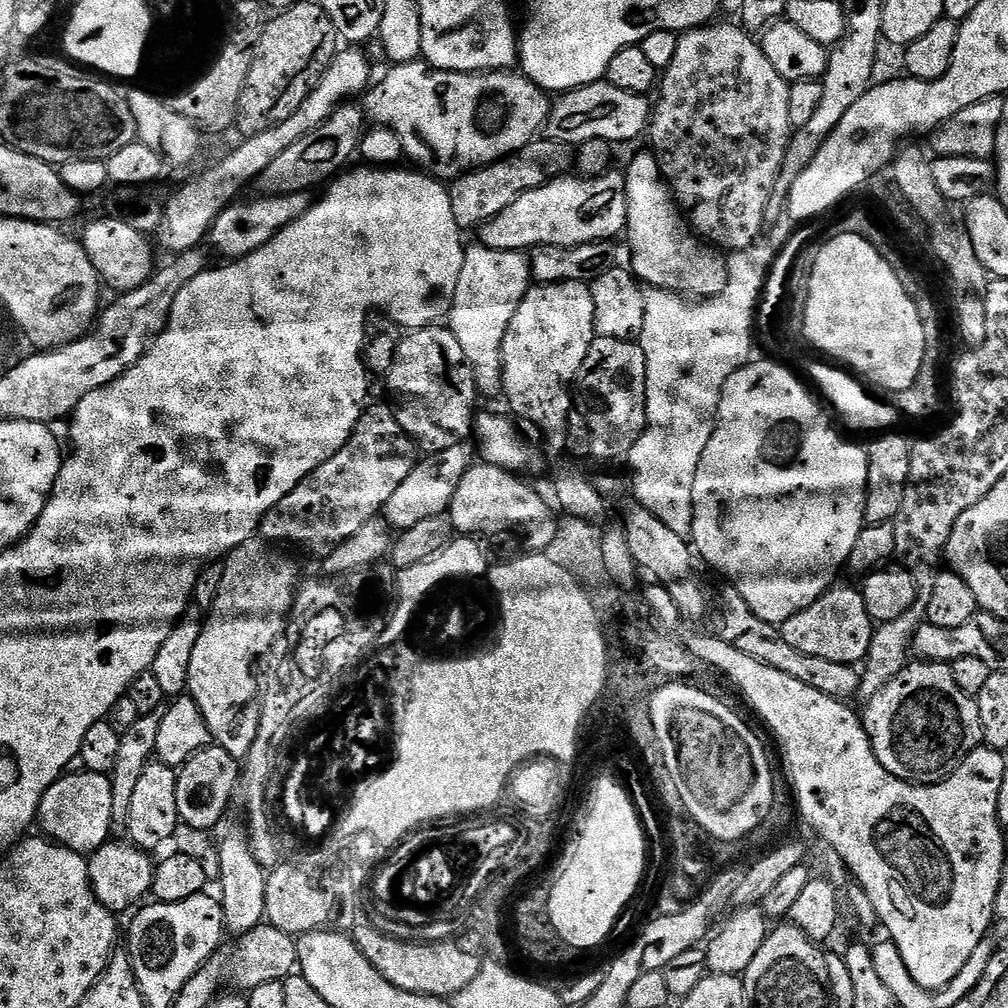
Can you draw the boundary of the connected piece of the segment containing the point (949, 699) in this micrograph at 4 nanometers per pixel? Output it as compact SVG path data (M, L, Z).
M912 662L903 668L899 674L870 701L863 709L862 719L864 729L872 743L874 754L882 766L899 780L908 784L937 784L958 770L958 766L975 748L981 747L982 718L978 718L978 706L975 699L966 694L954 682L954 674L947 664L929 664L927 662Z

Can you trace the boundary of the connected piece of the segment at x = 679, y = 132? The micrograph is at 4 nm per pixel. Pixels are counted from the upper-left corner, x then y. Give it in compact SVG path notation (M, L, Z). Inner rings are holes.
M713 22L705 24L702 28L692 28L688 32L679 33L678 51L674 54L670 66L663 69L658 80L660 97L654 100L654 107L650 112L650 137L652 136L650 148L658 162L661 174L667 180L672 195L676 197L676 203L679 204L692 231L717 249L734 253L743 248L751 248L761 239L760 231L763 230L764 224L766 225L768 220L770 198L774 194L774 186L780 177L782 162L786 158L786 150L792 140L794 129L790 118L789 81L784 80L782 74L778 74L778 70L774 70L774 62L770 62L770 58L766 58L763 47L757 41L755 44L752 41L755 39L743 27L737 26L735 23L733 23L734 25L720 23Z

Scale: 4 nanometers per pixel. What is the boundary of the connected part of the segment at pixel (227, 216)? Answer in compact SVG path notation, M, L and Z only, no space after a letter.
M291 192L290 194L282 194L281 196L269 196L267 194L257 195L257 200L244 200L245 198L237 199L229 204L226 210L222 210L220 217L212 224L210 233L211 247L221 252L222 255L228 256L224 258L239 258L248 256L251 252L256 252L262 246L266 246L266 242L270 242L275 236L280 233L283 228L290 226L302 214L306 214L310 207L310 198L308 192Z

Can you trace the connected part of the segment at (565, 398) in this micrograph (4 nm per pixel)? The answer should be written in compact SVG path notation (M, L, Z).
M578 282L529 288L514 314L514 322L510 322L510 330L506 330L502 346L503 399L508 399L513 417L521 416L548 439L548 448L556 456L565 455L568 419L574 410L572 387L596 337L592 289Z

